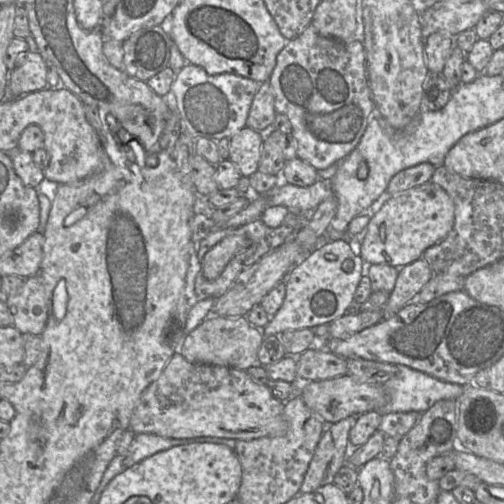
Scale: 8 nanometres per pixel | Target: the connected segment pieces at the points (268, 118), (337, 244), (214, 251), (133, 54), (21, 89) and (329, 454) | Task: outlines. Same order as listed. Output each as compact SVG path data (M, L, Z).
M265 81L255 94L246 126L258 132L266 132L272 129L272 124L276 116L274 95L269 81Z
M322 239L321 243L288 273L285 279L284 301L263 327L263 337L308 328L315 330L318 341L326 341L327 325L345 315L361 277L362 258L353 252L350 244L342 239Z
M229 235L214 245L202 260L203 276L207 280L216 279L231 258L247 249L250 241L243 235Z
M159 25L136 31L122 42L122 70L132 78L149 80L168 67L172 42Z
M25 52L26 61L9 72L9 97L18 98L47 88L47 66L37 52Z
M349 416L334 424L326 425L304 476L299 493L310 493L319 487L333 483L335 475L346 463L347 454L351 450L349 432L356 421L356 417Z

